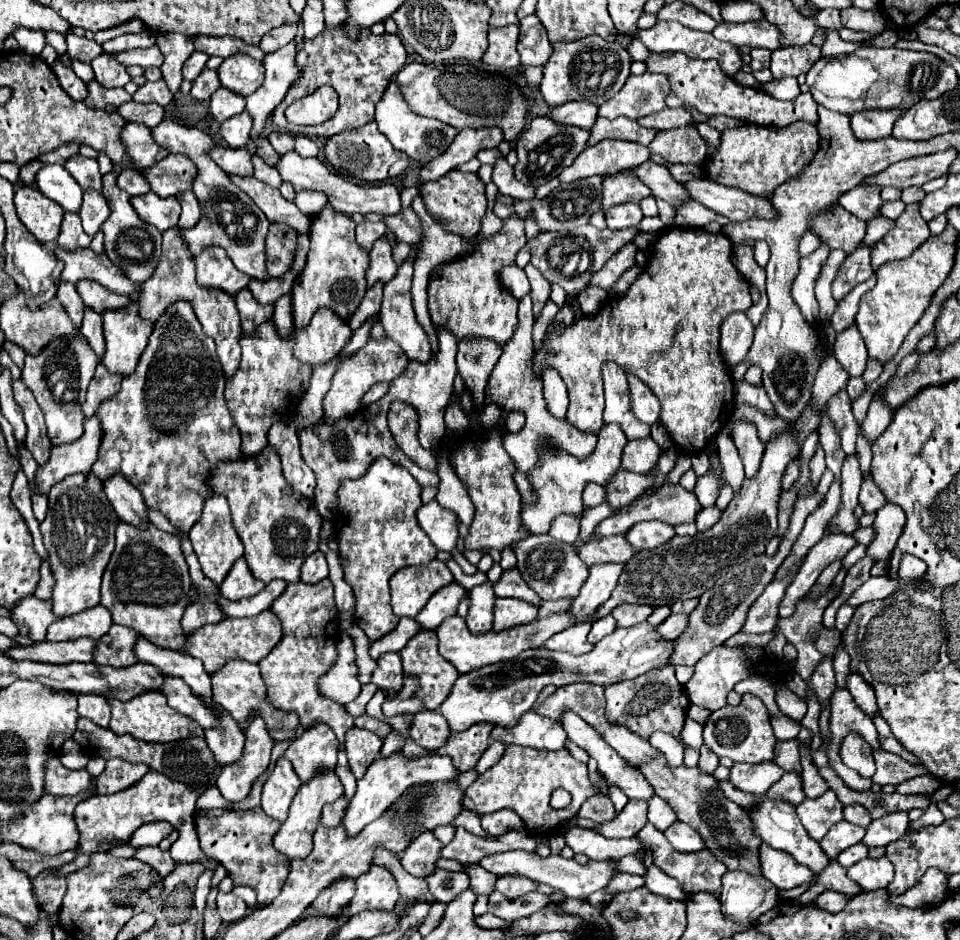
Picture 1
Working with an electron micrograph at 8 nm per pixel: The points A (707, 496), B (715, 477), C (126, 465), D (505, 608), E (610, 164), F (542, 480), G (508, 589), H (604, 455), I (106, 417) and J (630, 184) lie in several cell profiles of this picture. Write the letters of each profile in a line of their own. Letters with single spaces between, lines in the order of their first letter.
A B
C I
D
E
F H
G
J

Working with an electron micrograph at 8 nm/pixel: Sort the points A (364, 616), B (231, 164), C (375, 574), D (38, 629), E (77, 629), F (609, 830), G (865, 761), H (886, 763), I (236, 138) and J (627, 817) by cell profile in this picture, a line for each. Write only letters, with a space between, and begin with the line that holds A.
A C
B
D
E
F J
G
H
I

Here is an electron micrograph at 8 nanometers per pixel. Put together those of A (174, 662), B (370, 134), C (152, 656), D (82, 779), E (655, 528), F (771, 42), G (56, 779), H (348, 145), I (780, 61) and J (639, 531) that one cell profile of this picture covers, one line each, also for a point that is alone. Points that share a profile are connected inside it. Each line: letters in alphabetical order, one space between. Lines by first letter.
A C
B H
D G
E J
F
I

